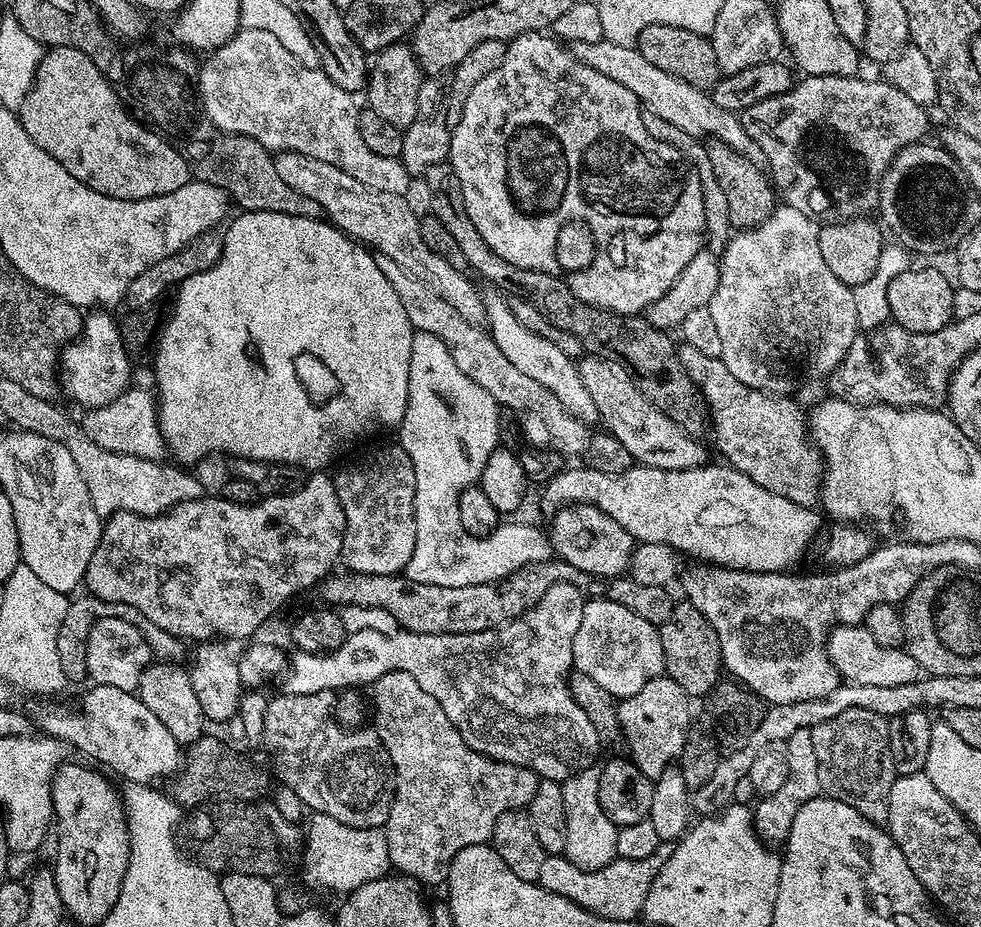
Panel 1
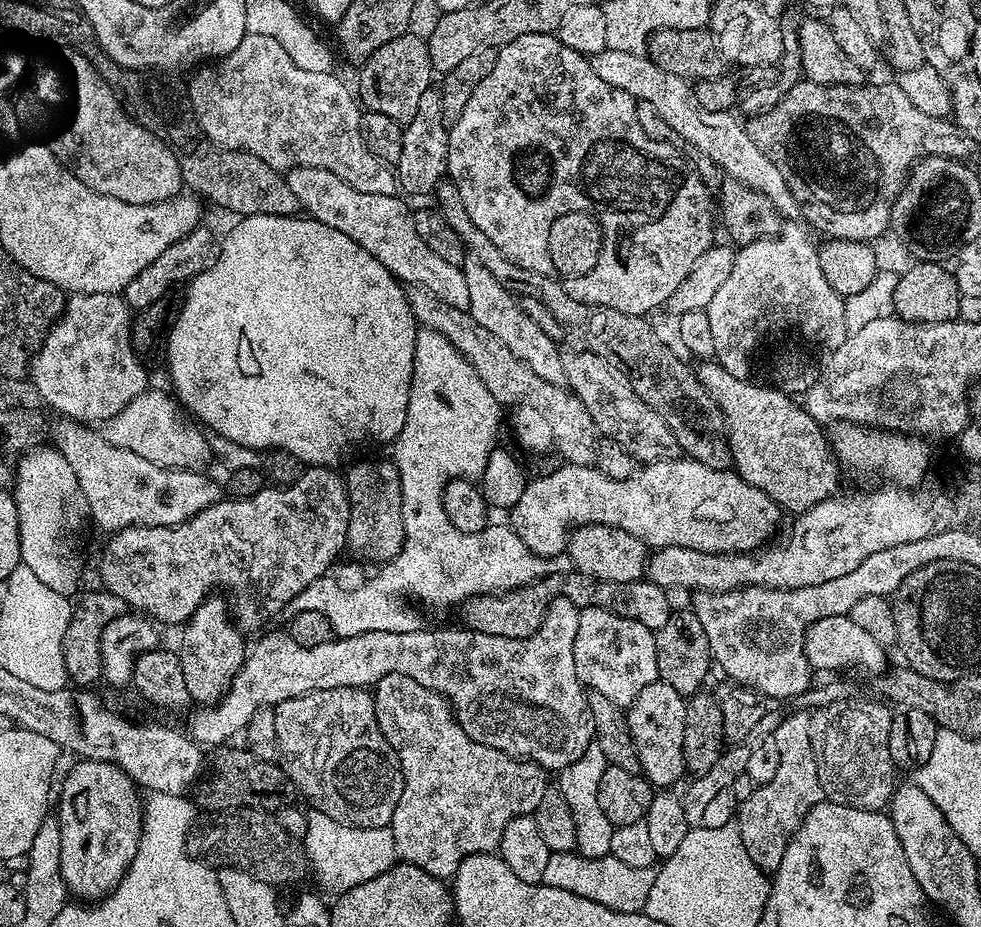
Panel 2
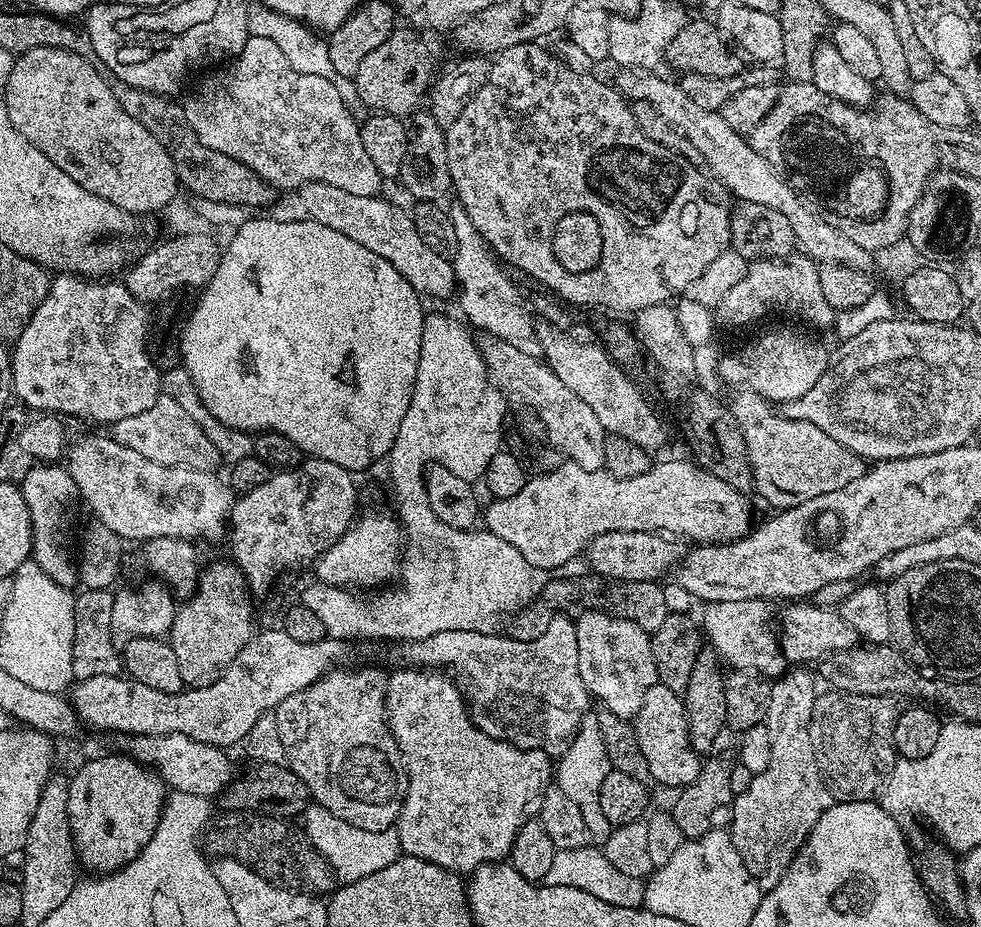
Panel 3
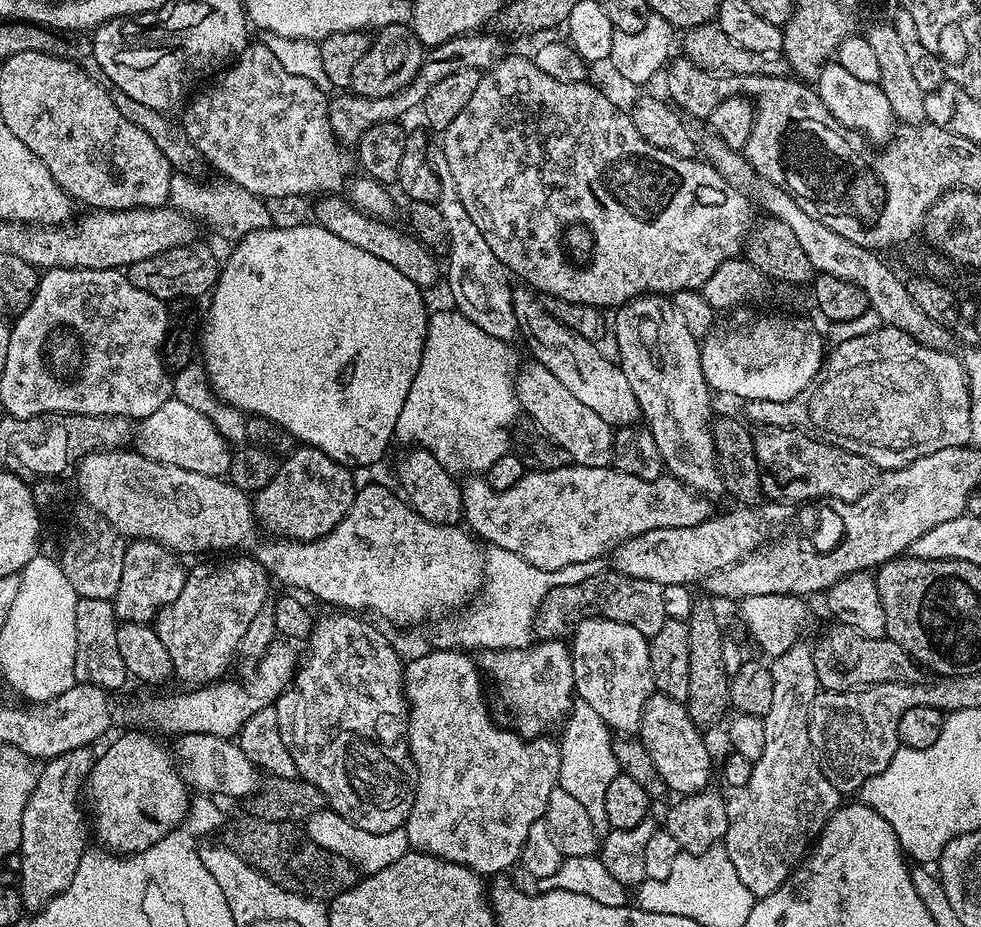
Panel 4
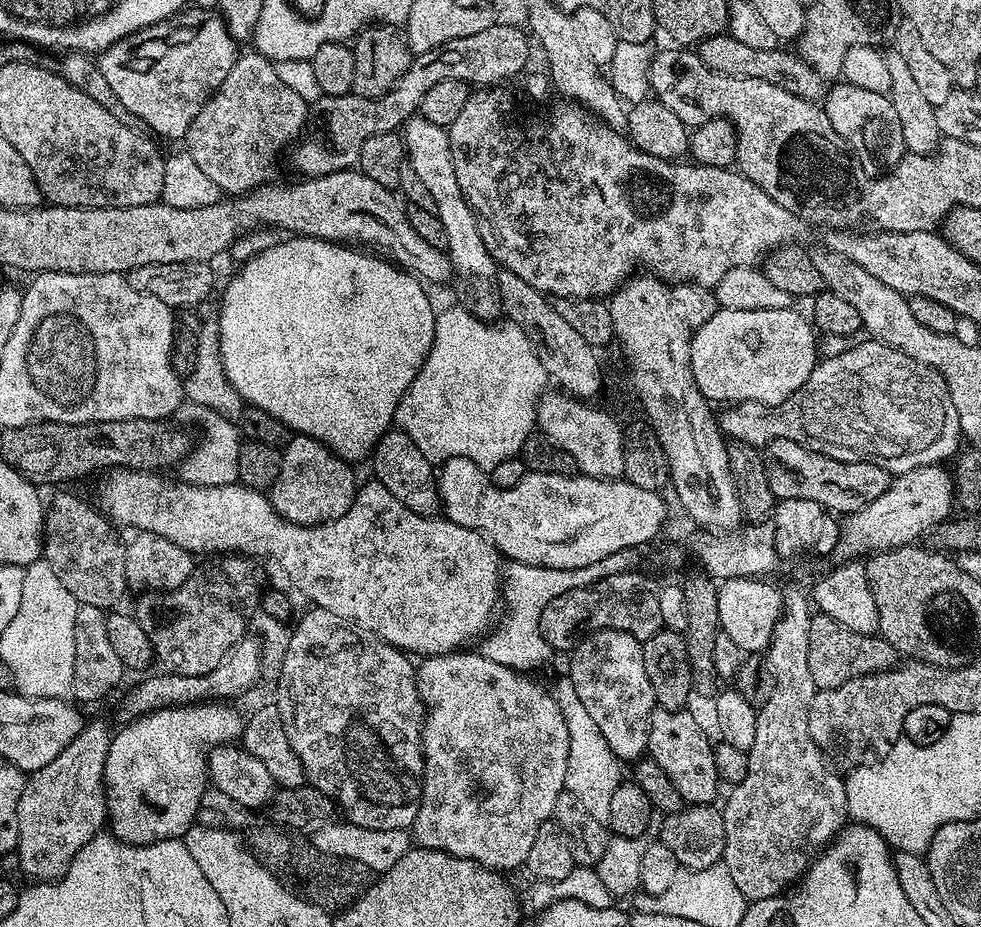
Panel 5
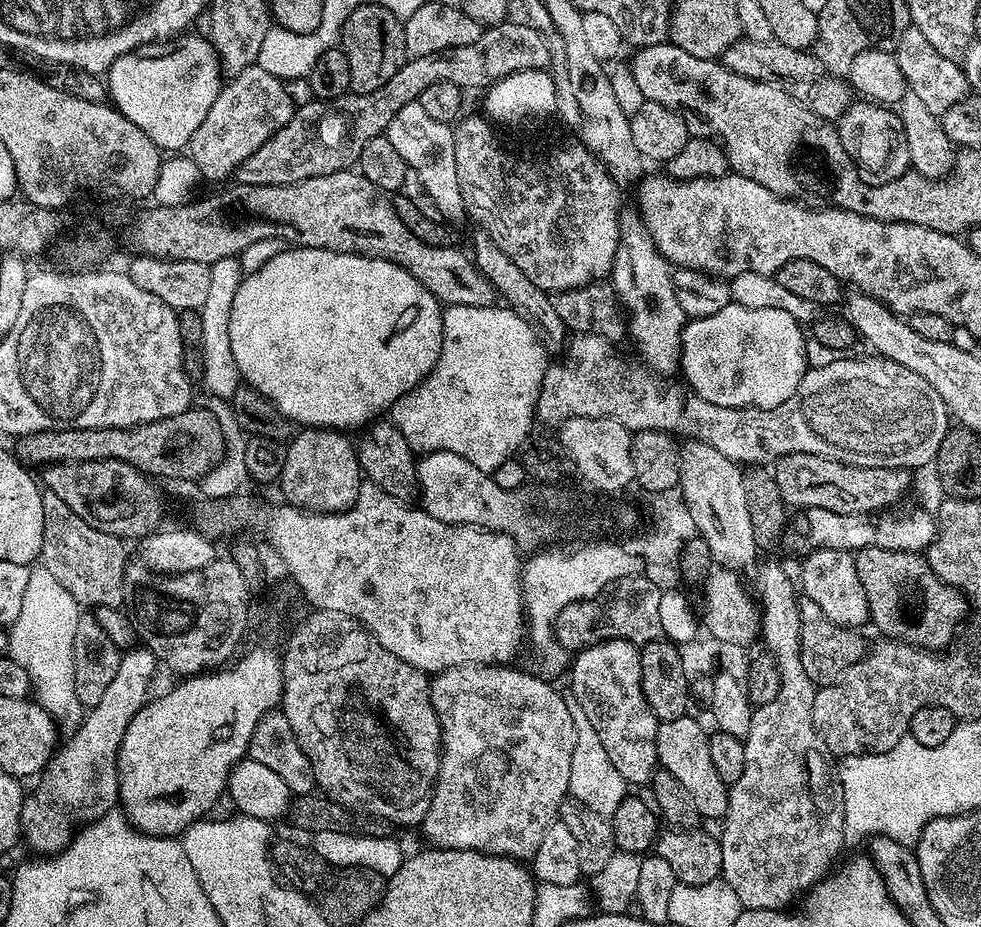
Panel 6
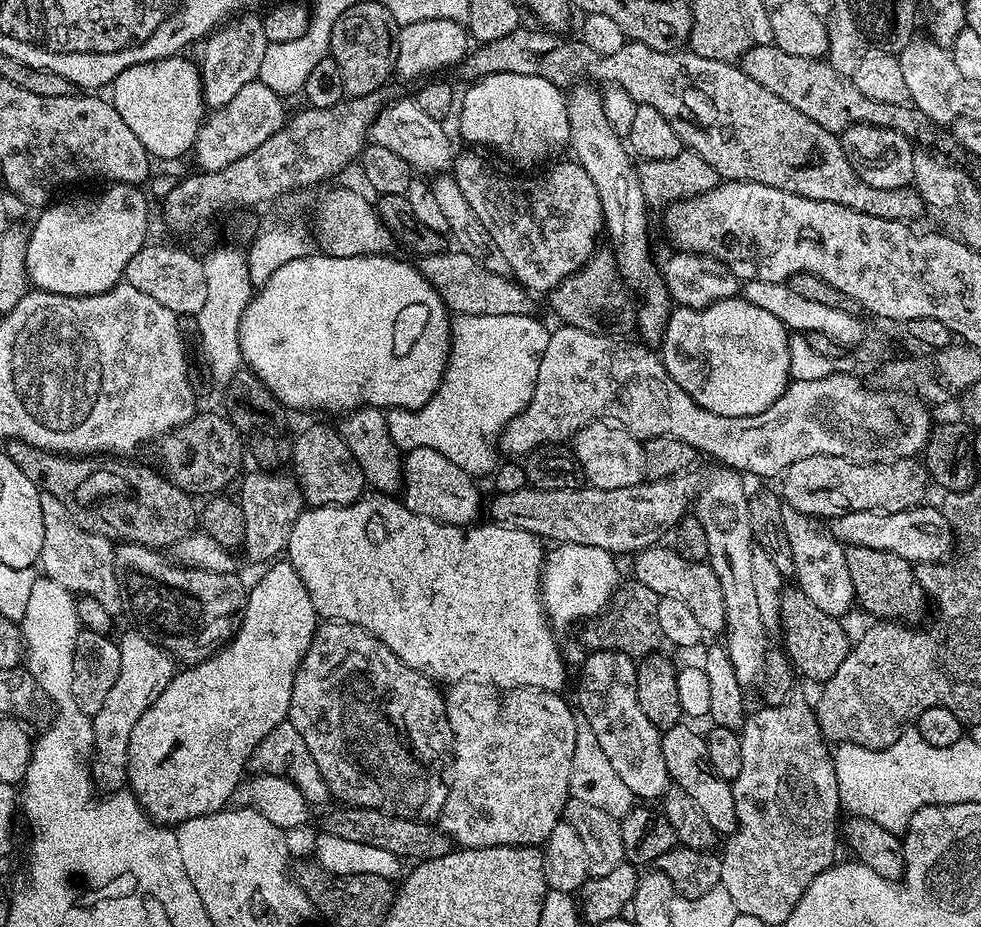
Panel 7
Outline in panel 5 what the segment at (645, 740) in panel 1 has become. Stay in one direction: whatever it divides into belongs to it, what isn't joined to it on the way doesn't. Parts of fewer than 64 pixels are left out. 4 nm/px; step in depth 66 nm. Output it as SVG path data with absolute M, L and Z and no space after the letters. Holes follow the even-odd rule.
M657 707L648 723L646 752L650 759L662 766L662 770L666 770L666 778L674 782L685 805L712 804L715 801L716 791L721 791L722 785L714 766L714 744L713 741L708 741L703 726L688 710L671 712Z

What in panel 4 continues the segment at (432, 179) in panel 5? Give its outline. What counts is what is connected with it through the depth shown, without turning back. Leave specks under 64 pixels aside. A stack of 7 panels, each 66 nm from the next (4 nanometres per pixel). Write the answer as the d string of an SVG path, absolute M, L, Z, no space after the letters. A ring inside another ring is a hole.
M440 162L435 165L440 178L440 199L438 201L442 215L446 217L446 226L450 226L450 250L446 257L446 280L452 291L455 311L462 313L474 326L482 326L486 334L499 340L515 341L515 336L521 335L522 329L514 314L512 301L513 285L508 284L510 273L504 263L490 250L486 238L482 238L482 230L474 226L474 218L466 214L466 206L462 206L462 198L458 198L458 190L454 186L454 178L447 164Z

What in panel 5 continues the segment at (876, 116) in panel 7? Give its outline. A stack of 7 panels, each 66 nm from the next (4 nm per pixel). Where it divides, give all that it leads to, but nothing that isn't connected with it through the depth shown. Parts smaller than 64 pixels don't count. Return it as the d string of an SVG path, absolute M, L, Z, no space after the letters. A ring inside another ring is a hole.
M727 34L712 36L698 46L698 54L709 72L722 76L734 76L737 80L761 80L774 86L782 86L782 90L790 90L803 100L819 101L822 96L820 76L795 51L787 52L787 47L777 46L774 50L753 50L738 38ZM820 96L820 97L819 97Z

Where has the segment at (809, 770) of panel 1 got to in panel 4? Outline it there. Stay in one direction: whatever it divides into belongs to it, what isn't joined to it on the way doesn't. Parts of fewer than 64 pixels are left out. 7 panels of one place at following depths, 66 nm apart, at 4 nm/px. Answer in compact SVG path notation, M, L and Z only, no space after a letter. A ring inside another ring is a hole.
M804 643L792 644L790 650L786 650L771 661L774 702L770 702L770 710L763 716L766 746L762 746L762 754L753 763L750 782L735 789L727 797L728 825L722 847L730 854L730 862L734 862L738 878L742 878L746 890L750 890L754 898L768 896L774 890L778 890L782 882L786 882L786 878L792 875L793 870L815 845L828 819L842 804L842 794L826 778L818 753L810 742L808 715L818 685L812 661L813 645Z

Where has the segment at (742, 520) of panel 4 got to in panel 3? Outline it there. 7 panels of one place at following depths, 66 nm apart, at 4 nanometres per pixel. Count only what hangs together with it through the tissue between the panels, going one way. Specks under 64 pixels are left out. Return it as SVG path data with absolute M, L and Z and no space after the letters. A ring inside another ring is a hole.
M607 532L586 545L588 564L593 573L604 577L605 581L646 582L663 581L664 575L671 573L686 555L686 548L679 539L663 532Z

